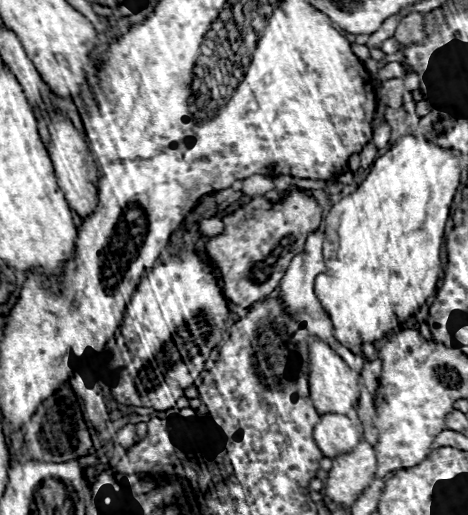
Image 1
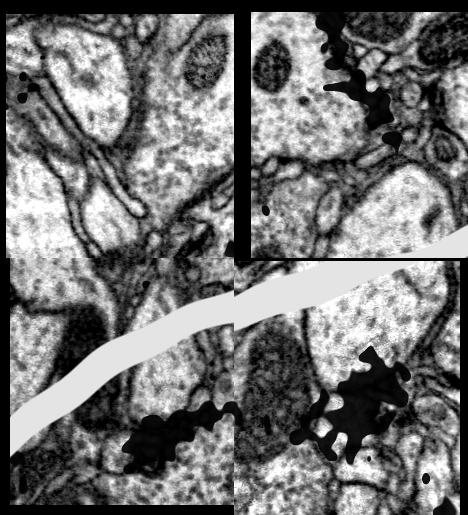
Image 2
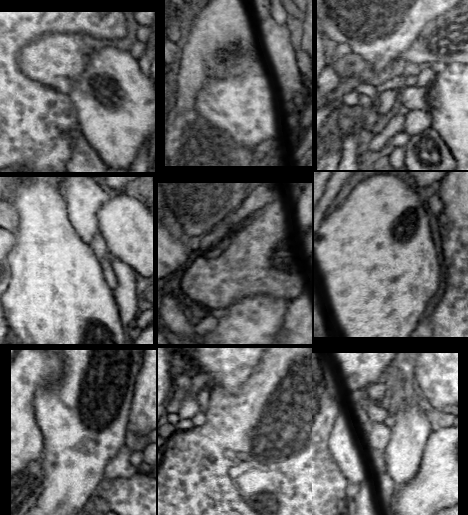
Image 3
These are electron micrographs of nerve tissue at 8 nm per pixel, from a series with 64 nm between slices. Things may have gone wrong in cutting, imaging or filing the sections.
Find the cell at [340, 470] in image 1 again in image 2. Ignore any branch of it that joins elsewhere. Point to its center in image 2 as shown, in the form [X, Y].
[358, 503]

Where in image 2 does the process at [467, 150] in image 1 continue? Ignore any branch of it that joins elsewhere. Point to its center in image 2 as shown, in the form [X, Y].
[451, 156]

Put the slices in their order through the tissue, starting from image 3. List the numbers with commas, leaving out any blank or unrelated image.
3, 2, 1

